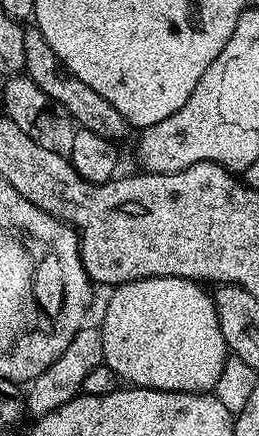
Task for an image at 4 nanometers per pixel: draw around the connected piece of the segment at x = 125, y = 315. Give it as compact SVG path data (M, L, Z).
M153 276L118 285L103 312L103 364L136 388L210 393L229 349L217 322L215 301L203 288L202 283L180 276Z

